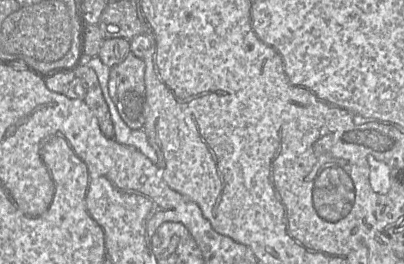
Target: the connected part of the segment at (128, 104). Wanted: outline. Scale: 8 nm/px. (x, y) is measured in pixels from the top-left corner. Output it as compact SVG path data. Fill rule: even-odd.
M132 54L110 68L108 90L126 125L143 129L146 121L145 62Z

